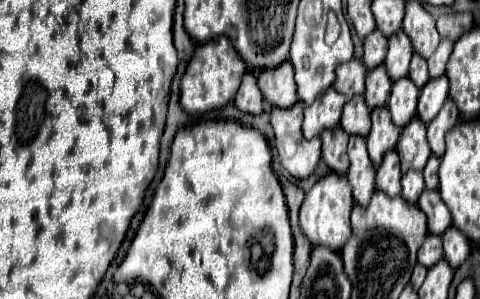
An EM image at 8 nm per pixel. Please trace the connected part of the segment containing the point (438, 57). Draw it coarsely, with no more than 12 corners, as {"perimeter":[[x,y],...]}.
{"perimeter":[[441,39],[429,57],[431,79],[445,75],[453,43]]}

